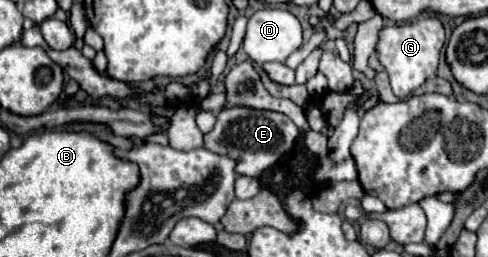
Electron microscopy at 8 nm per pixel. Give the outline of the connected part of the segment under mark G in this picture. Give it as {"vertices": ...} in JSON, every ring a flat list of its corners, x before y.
{"vertices":[[421,16,401,26,385,26,381,30,377,54,379,54,379,62,385,66,389,74,391,88,397,98,407,98,411,90,415,90,429,76,435,74,443,44,445,44,445,30,435,16]]}

